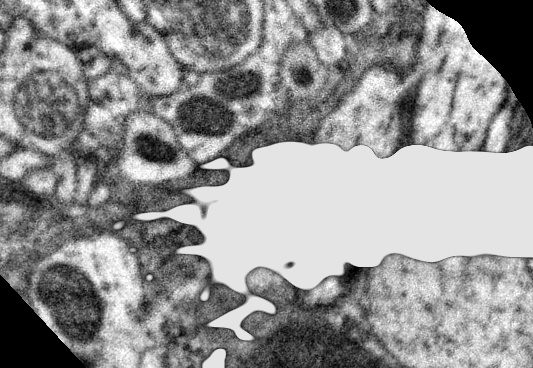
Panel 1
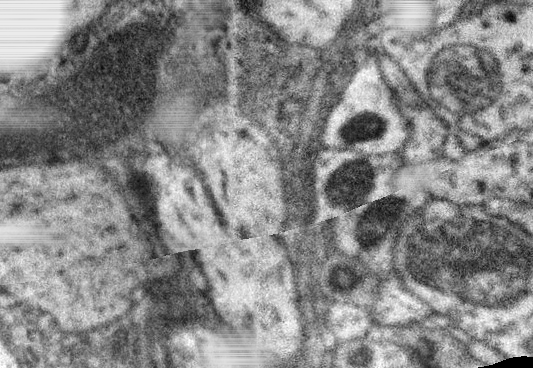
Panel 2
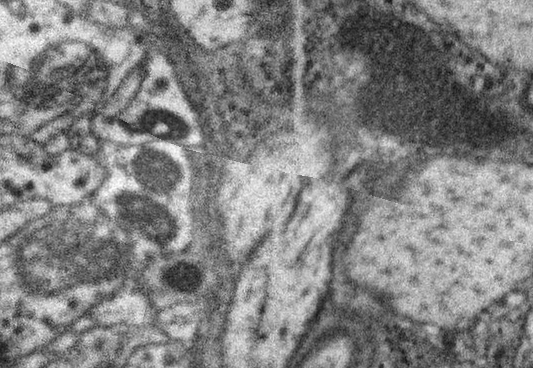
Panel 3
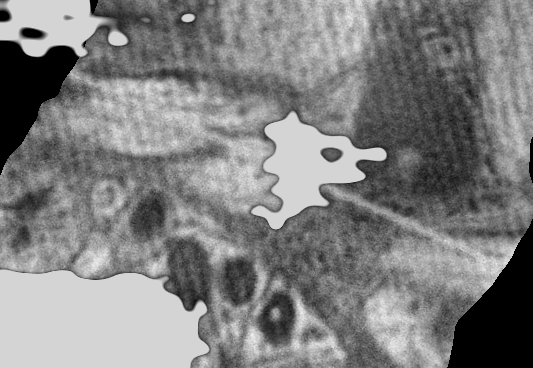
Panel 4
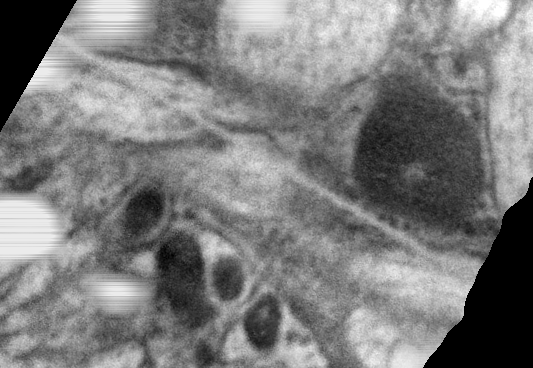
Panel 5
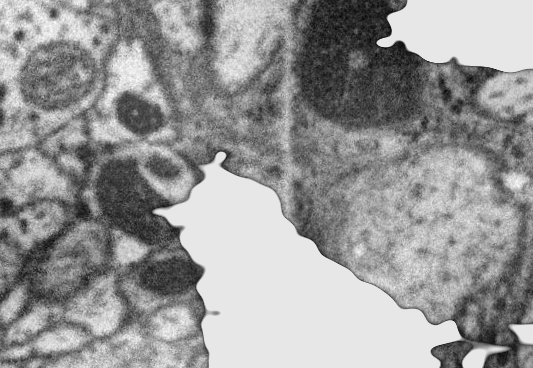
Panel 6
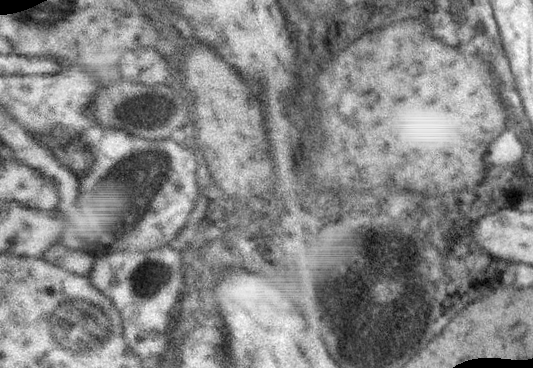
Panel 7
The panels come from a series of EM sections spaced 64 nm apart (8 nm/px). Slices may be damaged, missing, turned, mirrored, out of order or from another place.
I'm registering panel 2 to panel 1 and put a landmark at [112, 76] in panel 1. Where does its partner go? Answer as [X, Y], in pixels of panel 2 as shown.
[439, 148]

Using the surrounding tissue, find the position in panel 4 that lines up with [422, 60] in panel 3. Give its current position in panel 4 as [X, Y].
[442, 103]

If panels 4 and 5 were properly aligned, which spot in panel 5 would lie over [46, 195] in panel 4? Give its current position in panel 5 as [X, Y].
[46, 171]

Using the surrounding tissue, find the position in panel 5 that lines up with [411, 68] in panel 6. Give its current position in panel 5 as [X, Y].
[440, 116]

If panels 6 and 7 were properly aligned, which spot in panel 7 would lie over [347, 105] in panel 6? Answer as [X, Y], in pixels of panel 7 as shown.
[360, 248]

